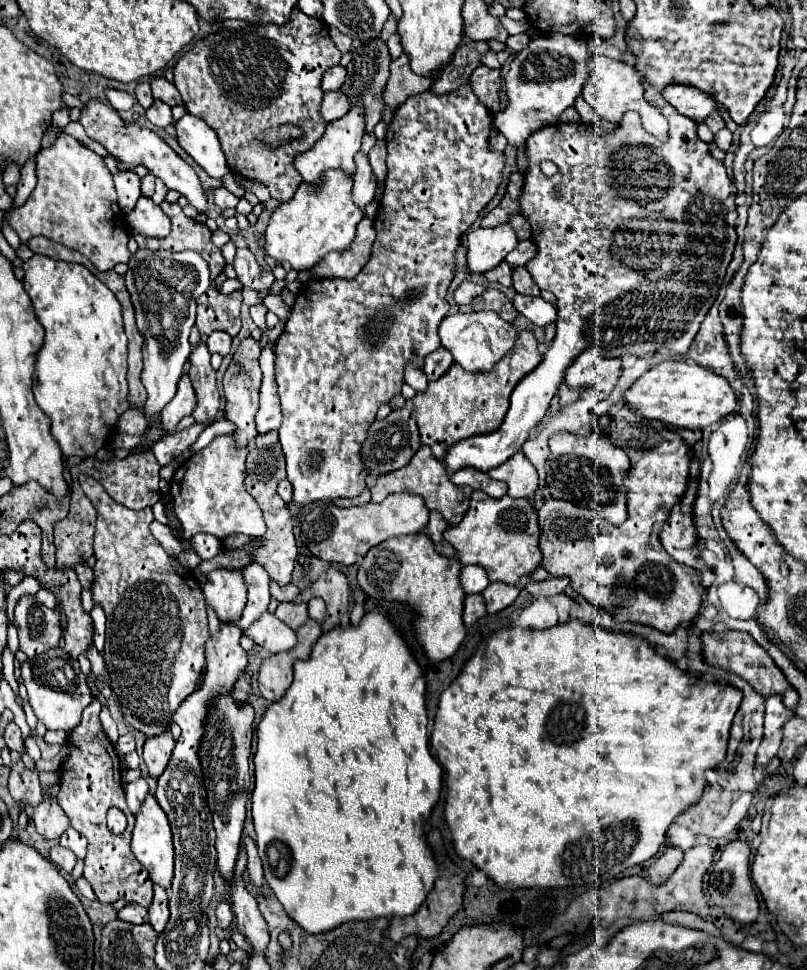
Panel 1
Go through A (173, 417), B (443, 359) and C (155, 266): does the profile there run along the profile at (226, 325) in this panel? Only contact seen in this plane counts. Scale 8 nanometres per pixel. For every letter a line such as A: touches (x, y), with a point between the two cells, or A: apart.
A: apart
B: apart
C: touches (196, 302)

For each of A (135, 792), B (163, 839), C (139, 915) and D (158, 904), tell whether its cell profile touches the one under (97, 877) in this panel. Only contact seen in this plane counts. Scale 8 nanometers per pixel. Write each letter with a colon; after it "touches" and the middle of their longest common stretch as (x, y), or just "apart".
A: touches (126, 801)
B: touches (135, 856)
C: touches (138, 904)
D: touches (152, 895)

